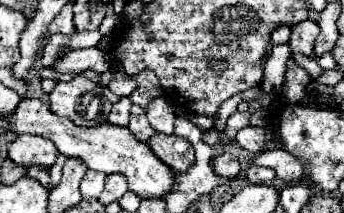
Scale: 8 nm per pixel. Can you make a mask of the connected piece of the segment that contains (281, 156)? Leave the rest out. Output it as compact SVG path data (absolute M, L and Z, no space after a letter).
M267 149L257 153L253 159L253 165L275 169L277 177L285 183L299 183L305 179L303 165L299 163L299 159L281 149Z

